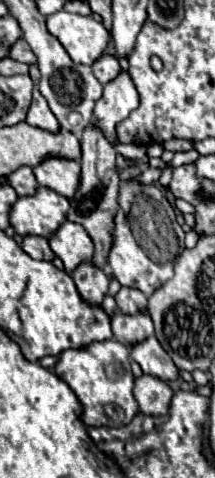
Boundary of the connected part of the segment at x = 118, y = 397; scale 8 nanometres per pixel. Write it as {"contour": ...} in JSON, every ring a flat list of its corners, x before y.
{"contour":[[114,339,64,351,54,367,54,373,66,381,80,399,84,407,82,421,88,427,122,427,138,413,138,403,132,395,134,375,130,371,130,349]]}

